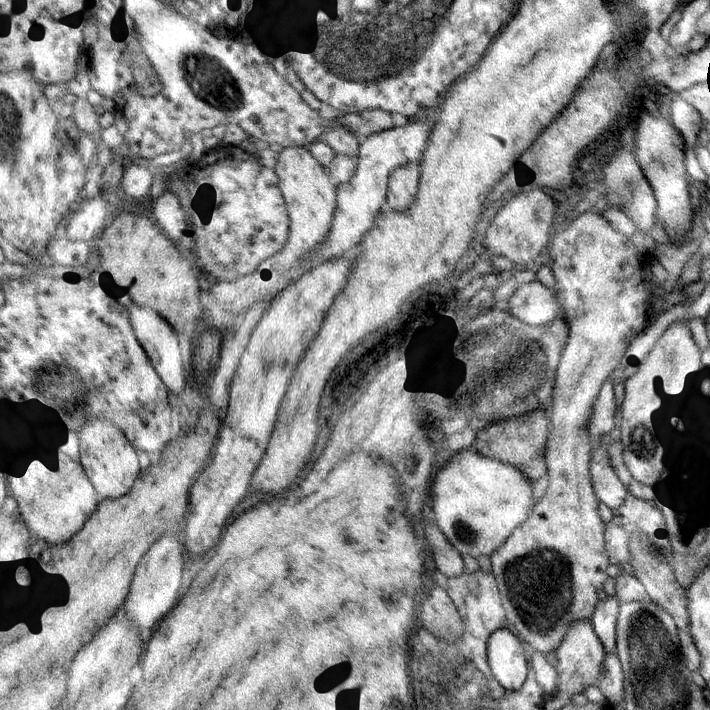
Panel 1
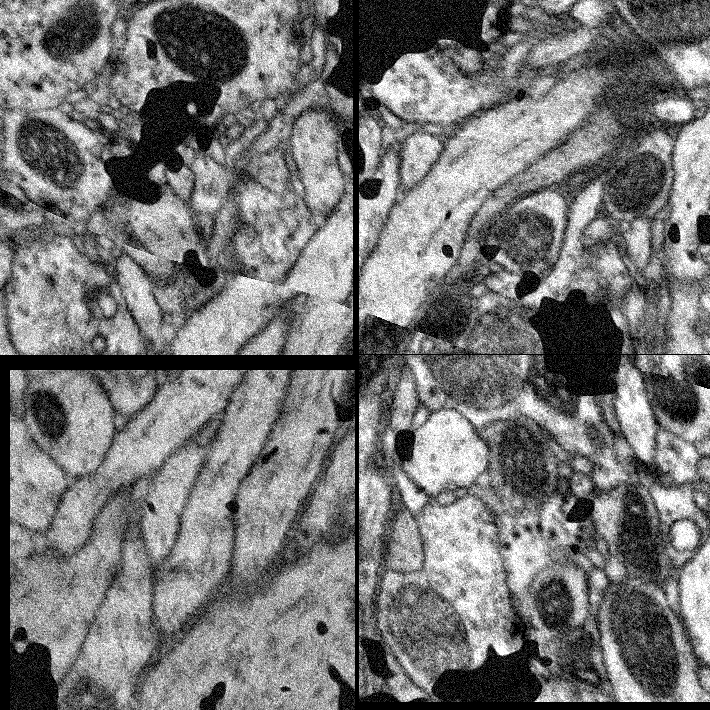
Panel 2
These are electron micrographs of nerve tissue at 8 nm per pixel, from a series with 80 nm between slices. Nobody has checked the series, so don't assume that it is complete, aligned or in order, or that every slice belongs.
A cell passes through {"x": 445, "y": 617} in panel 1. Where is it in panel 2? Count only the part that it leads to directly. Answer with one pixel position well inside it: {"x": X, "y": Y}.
{"x": 404, "y": 553}

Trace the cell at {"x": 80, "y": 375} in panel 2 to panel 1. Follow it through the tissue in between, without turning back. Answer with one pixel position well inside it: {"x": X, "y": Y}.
{"x": 111, "y": 462}

